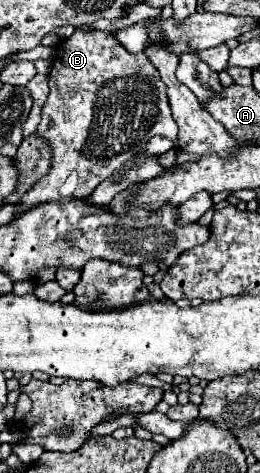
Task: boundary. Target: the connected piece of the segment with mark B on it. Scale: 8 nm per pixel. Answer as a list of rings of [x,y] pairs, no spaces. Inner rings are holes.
[[[80,26],[70,38],[62,40],[52,62],[48,88],[50,94],[42,106],[42,120],[36,134],[46,138],[54,150],[52,168],[26,192],[18,212],[38,202],[90,196],[104,178],[142,154],[142,148],[154,136],[174,142],[174,166],[194,160],[192,154],[178,150],[178,126],[170,114],[168,90],[156,66],[146,54],[126,52],[112,32]]]

